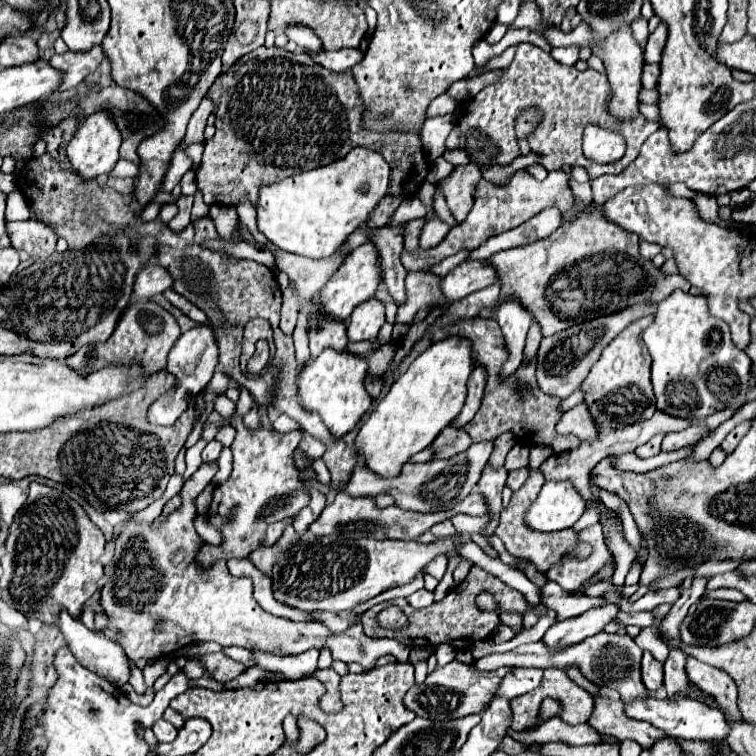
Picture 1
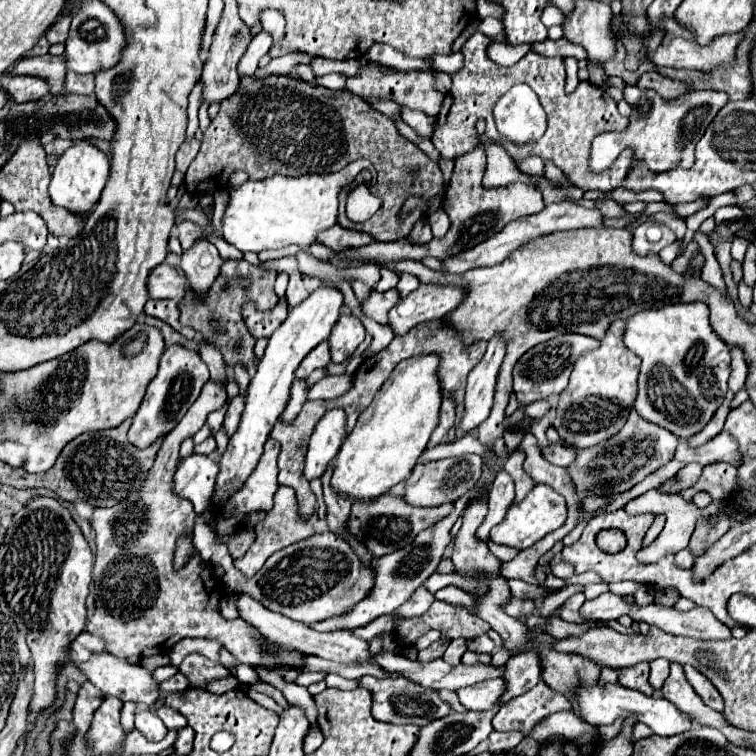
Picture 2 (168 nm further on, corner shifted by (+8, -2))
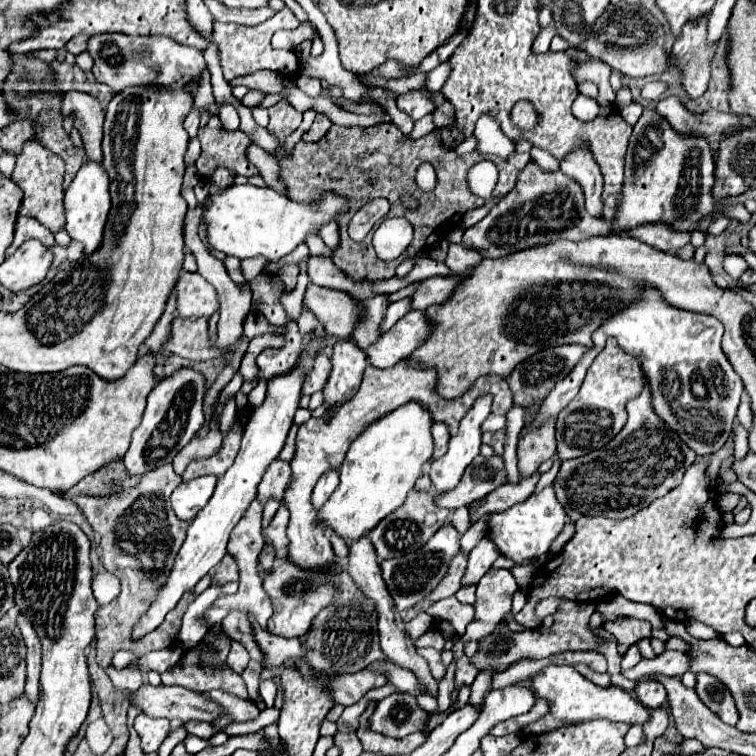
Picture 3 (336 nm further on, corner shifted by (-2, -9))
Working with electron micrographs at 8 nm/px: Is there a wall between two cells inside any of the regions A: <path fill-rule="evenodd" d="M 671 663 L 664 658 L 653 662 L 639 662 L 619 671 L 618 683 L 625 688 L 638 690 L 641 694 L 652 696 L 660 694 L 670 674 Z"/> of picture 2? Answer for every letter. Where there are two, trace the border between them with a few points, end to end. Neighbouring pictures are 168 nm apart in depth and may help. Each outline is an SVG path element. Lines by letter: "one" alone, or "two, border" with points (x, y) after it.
A: two, border (649, 663), (648, 681), (656, 693)

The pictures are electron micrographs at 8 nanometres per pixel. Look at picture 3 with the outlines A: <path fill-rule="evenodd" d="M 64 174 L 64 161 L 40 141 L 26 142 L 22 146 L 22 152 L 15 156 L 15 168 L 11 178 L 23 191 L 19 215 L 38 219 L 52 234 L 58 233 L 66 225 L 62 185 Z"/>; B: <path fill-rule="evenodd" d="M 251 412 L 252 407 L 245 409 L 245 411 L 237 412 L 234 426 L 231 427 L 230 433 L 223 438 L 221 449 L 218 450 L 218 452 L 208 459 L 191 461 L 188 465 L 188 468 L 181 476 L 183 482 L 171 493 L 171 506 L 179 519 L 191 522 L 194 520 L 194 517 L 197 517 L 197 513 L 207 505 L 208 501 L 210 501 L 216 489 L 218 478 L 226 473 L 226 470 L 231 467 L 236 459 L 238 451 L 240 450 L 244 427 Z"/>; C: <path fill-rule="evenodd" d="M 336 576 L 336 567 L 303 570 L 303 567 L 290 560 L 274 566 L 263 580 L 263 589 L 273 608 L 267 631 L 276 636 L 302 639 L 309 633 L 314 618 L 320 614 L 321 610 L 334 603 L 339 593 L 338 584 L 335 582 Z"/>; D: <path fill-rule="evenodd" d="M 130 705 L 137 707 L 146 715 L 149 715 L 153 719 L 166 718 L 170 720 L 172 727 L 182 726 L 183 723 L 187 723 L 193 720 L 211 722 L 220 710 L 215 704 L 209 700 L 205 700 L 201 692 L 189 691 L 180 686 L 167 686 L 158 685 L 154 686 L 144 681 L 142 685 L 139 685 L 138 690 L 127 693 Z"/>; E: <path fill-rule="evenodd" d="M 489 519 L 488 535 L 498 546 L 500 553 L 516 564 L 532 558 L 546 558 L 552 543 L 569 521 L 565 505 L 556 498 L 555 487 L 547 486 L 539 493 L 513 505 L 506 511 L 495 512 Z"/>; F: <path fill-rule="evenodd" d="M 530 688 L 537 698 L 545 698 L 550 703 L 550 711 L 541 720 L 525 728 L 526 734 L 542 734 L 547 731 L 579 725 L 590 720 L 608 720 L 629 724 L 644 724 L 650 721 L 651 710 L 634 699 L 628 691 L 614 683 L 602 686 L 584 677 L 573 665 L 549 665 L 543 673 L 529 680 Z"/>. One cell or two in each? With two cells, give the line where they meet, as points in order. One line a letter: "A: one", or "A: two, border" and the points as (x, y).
A: one
B: two, border (219, 477), (208, 473), (195, 476), (183, 482)
C: one
D: one
E: one
F: one

